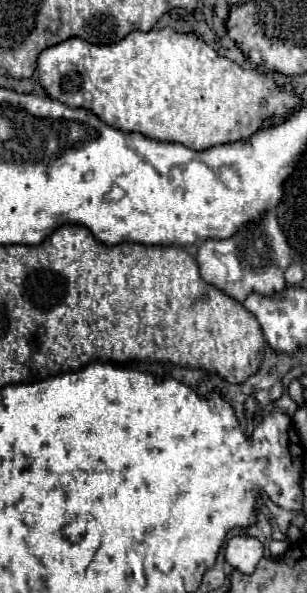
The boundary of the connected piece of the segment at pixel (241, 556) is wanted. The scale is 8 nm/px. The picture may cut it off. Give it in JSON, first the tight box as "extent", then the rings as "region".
{"extent":[226,536,262,574],"region":[[[236,536],[228,540],[226,546],[226,562],[244,572],[244,574],[252,574],[256,570],[258,560],[262,558],[262,544],[256,538],[250,536]]]}

